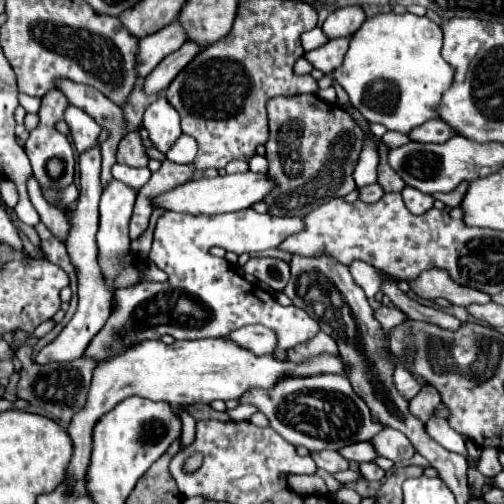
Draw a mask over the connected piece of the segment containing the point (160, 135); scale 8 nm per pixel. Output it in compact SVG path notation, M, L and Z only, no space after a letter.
M164 94L158 96L158 100L146 108L144 128L150 132L150 140L154 142L154 146L164 154L182 134L180 116L174 110L174 106L170 106Z

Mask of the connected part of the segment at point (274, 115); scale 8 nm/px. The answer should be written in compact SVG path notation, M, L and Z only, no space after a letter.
M316 94L270 98L266 108L270 122L270 138L266 142L266 158L270 162L268 172L278 182L278 188L272 194L268 194L264 200L270 206L270 214L306 216L310 210L322 206L322 202L330 202L330 198L346 196L356 188L352 180L352 172L358 162L358 154L362 150L364 132L344 108L340 108L338 104L328 104Z

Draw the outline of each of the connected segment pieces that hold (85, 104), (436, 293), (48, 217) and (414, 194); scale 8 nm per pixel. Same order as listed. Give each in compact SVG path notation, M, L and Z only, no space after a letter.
M62 78L62 80L58 80L58 90L62 90L66 94L70 104L86 110L100 126L108 128L108 132L110 132L108 140L102 142L102 174L100 174L100 178L102 178L102 186L106 188L106 182L110 182L108 166L114 164L116 146L124 136L122 134L122 126L124 126L122 110L120 110L120 106L110 102L102 92L94 90L92 86L82 86L82 84Z
M432 268L422 272L414 282L410 282L412 290L420 296L420 298L428 298L428 300L436 300L436 298L446 298L456 306L470 306L470 304L484 304L490 302L492 298L484 292L478 292L474 288L466 288L456 284L446 270L440 268Z
M34 178L28 180L28 196L30 196L34 208L38 210L40 218L42 218L42 224L48 226L48 230L50 230L60 242L66 244L68 232L70 232L70 220L68 220L68 216L66 216L62 210L50 206L50 204L42 198L40 186L38 186L38 182L36 182Z
M406 186L402 190L402 198L404 198L404 204L406 208L412 212L412 214L424 214L426 210L432 208L434 204L434 198L428 196L428 194L422 194L420 190L414 190L410 186Z

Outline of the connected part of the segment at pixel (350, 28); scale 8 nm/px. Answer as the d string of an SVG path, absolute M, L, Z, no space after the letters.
M344 6L326 18L322 30L326 32L328 38L350 36L362 26L364 20L366 20L366 12L360 6Z

